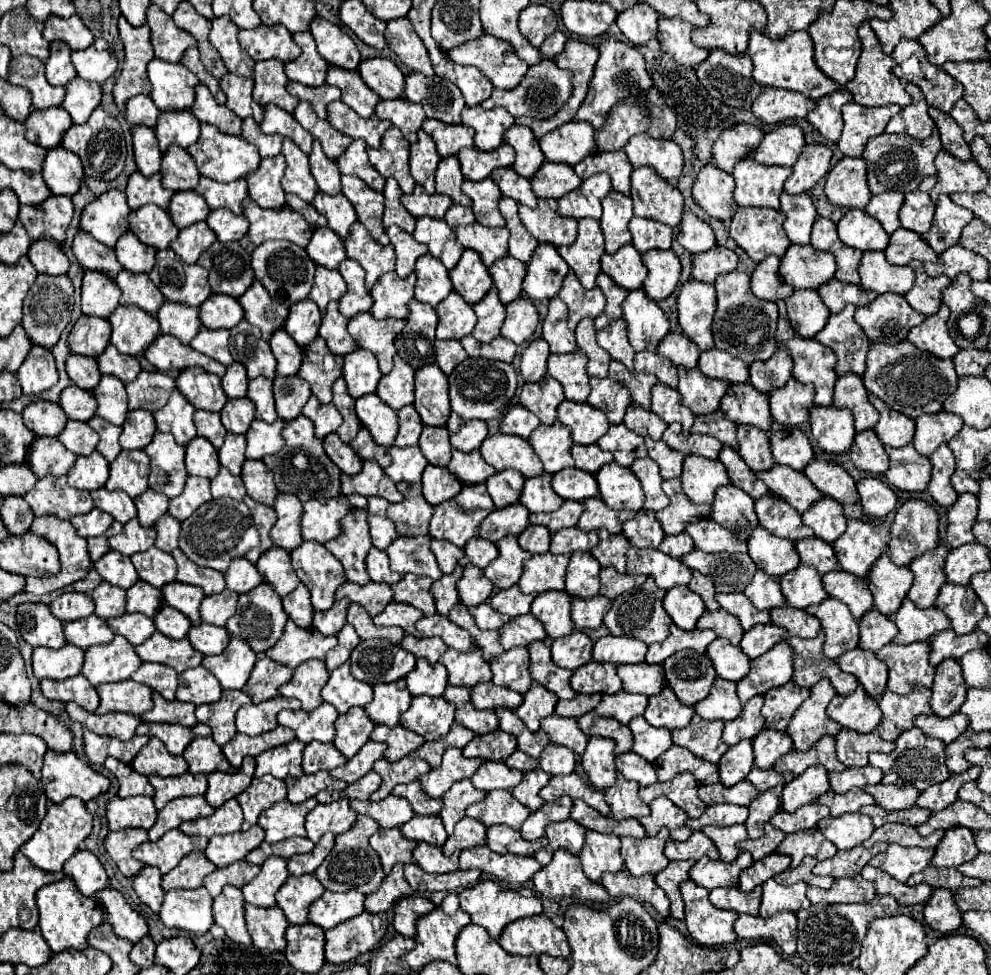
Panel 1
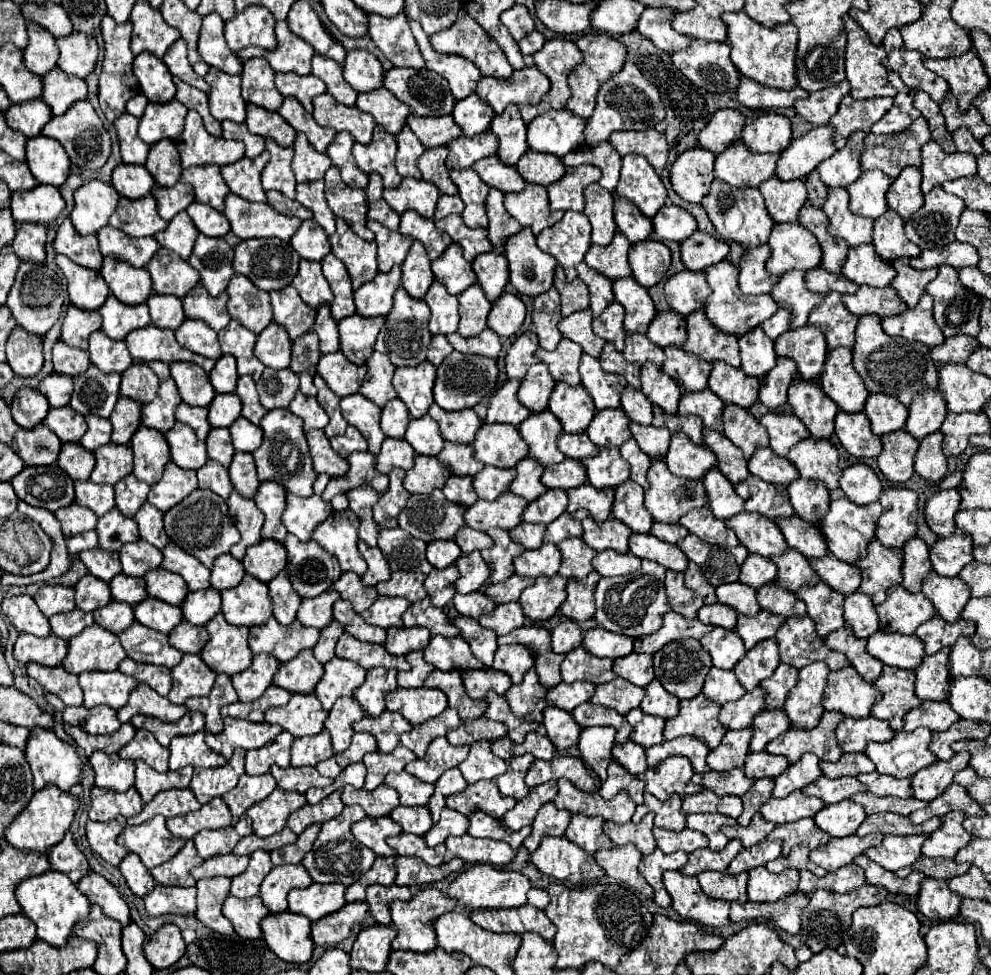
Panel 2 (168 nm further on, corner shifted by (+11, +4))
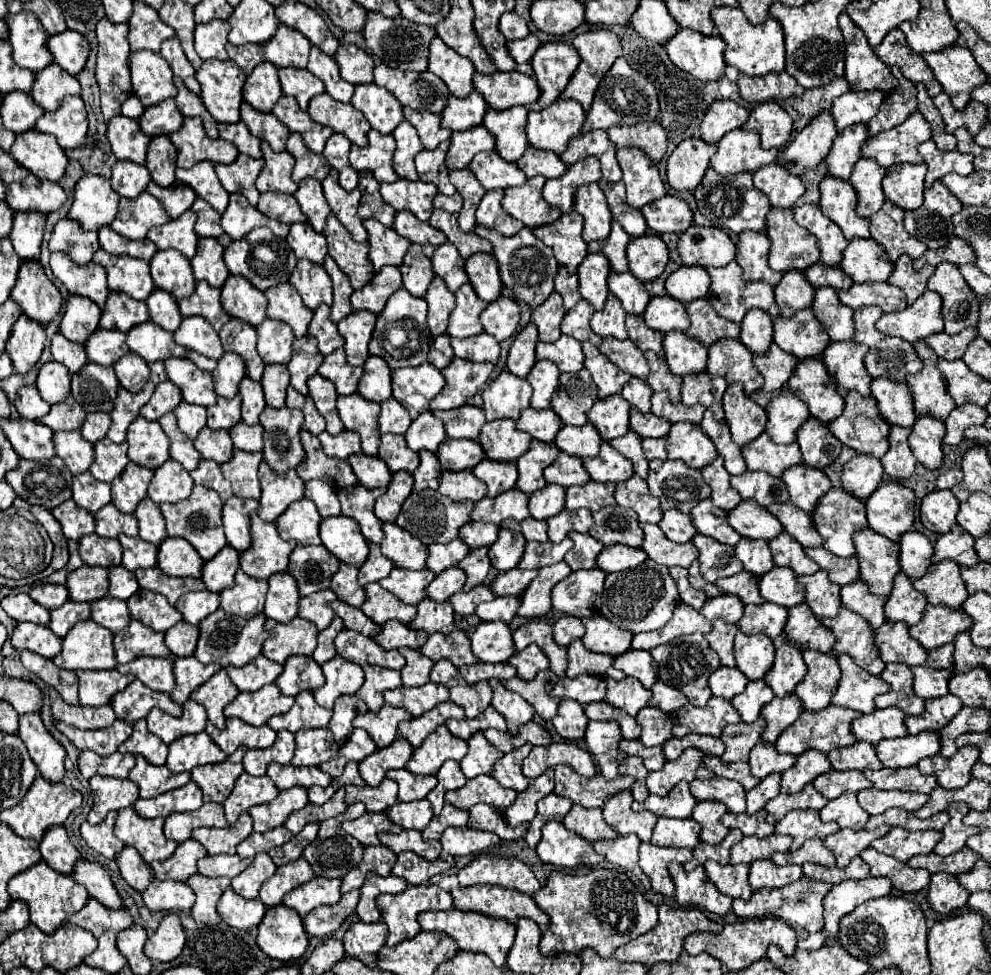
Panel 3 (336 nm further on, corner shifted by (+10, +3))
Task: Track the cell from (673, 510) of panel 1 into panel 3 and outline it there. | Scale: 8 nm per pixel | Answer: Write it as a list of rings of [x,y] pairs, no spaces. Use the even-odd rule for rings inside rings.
[[[650,461],[648,473],[650,495],[660,499],[662,511],[678,509],[682,513],[690,513],[694,505],[710,495],[710,487],[702,479],[698,469],[690,469],[682,461]]]

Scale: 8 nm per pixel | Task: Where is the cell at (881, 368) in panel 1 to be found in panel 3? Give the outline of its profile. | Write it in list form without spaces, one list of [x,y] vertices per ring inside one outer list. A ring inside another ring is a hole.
[[[874,305],[856,309],[856,311],[854,311],[854,323],[856,323],[854,341],[856,341],[856,343],[864,343],[864,345],[868,345],[868,349],[870,349],[868,355],[866,355],[866,359],[864,359],[864,363],[866,363],[866,371],[870,373],[872,379],[876,379],[876,377],[888,377],[888,379],[894,379],[894,381],[904,381],[908,373],[920,371],[922,361],[918,359],[914,347],[912,347],[908,341],[904,341],[904,339],[900,339],[900,337],[884,335],[884,333],[880,333],[880,331],[874,327],[874,323],[880,319],[880,315],[882,315],[882,309],[880,309],[880,307],[874,307]]]

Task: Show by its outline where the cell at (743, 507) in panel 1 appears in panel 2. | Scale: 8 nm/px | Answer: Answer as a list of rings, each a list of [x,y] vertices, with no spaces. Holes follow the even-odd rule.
[[[713,468],[711,472],[705,474],[703,478],[707,498],[709,498],[709,508],[715,518],[719,520],[731,520],[743,510],[741,498],[735,494],[733,484],[717,470]]]

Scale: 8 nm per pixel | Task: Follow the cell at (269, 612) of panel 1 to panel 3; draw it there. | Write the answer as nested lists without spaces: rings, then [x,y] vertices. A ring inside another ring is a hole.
[[[242,569],[236,571],[234,577],[236,585],[230,589],[224,589],[220,593],[222,599],[222,609],[226,613],[234,613],[234,615],[242,615],[242,617],[250,617],[250,615],[258,615],[258,609],[264,609],[264,601],[266,601],[266,593],[268,593],[268,583],[262,579],[254,579],[250,575],[246,575]]]

